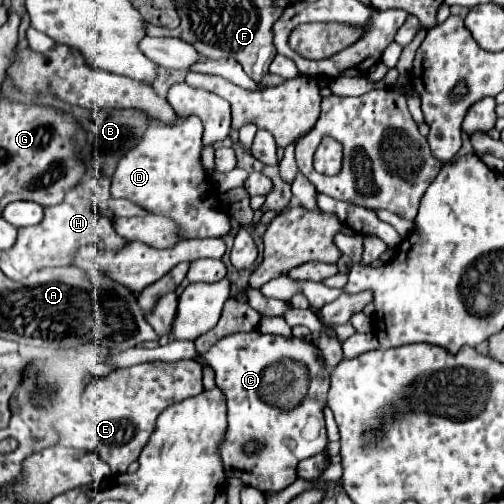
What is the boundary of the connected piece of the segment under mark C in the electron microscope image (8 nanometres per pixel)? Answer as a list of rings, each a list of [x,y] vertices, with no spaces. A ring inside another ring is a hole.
[[[240,331],[236,335],[222,337],[216,345],[202,355],[202,361],[210,365],[216,373],[216,385],[222,387],[228,399],[228,427],[224,441],[218,445],[224,469],[232,469],[232,477],[244,481],[244,485],[254,487],[262,493],[282,491],[296,481],[296,465],[302,459],[314,457],[328,445],[326,427],[324,427],[324,407],[326,393],[330,387],[330,373],[322,363],[316,347],[310,341],[300,341],[298,337],[282,337],[254,331]],[[250,439],[264,443],[258,457],[248,457],[242,451],[242,445]]]

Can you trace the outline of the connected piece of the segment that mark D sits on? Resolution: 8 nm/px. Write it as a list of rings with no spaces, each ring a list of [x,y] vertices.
[[[194,115],[186,117],[184,123],[176,125],[164,125],[152,117],[148,117],[148,129],[144,131],[138,145],[134,145],[116,165],[110,181],[110,193],[112,197],[122,197],[138,207],[146,209],[152,215],[164,215],[172,219],[178,225],[178,237],[180,239],[222,239],[230,233],[230,213],[222,211],[222,203],[218,199],[218,191],[212,187],[210,177],[204,175],[202,163],[200,163],[200,151],[202,151],[202,121]]]

